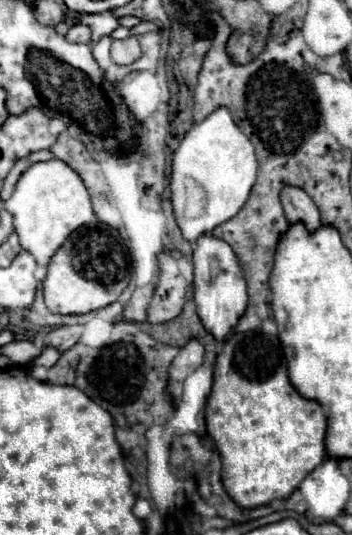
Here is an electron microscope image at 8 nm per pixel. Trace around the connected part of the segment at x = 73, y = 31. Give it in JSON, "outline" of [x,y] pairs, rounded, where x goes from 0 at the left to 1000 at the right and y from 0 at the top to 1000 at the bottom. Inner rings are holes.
{"outline":[[[216,45],[216,49],[205,49],[205,52],[193,56],[188,71],[193,71],[199,79],[256,82],[256,79],[261,79],[261,56],[256,56],[256,49],[244,49],[244,45]]]}

